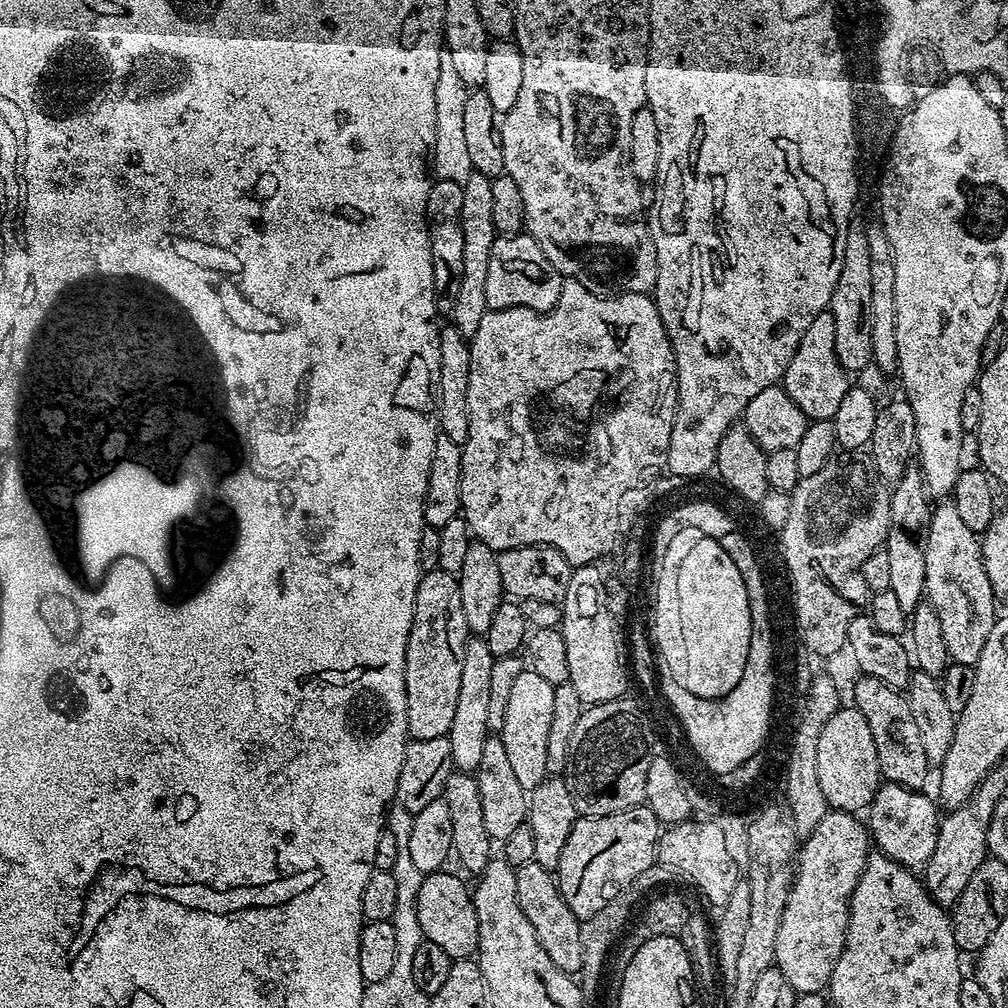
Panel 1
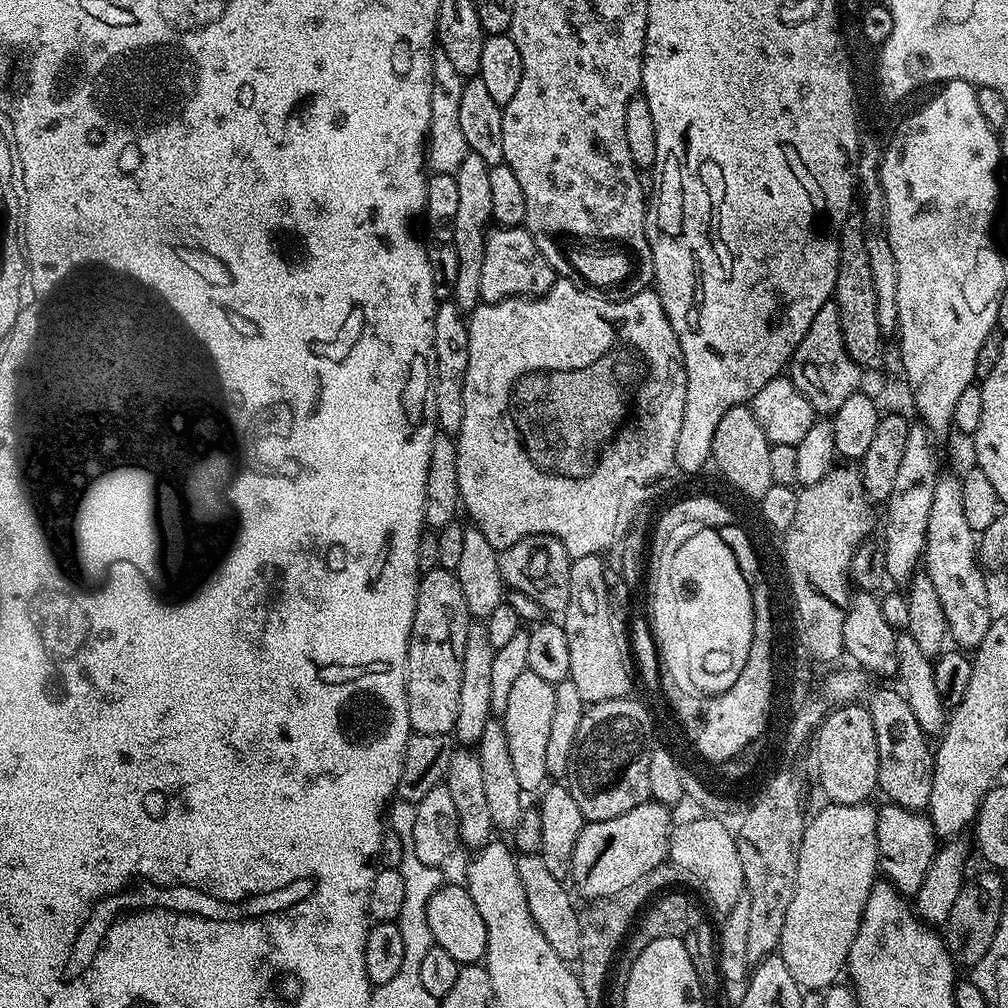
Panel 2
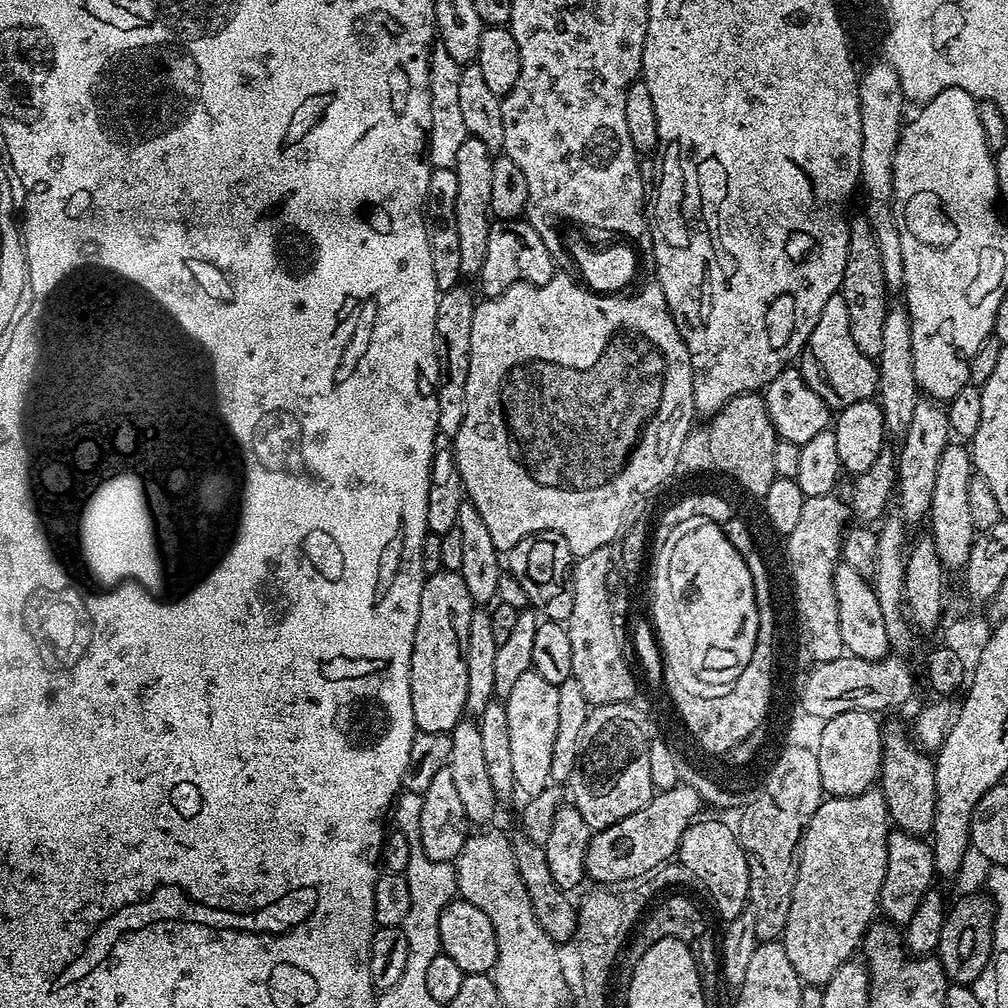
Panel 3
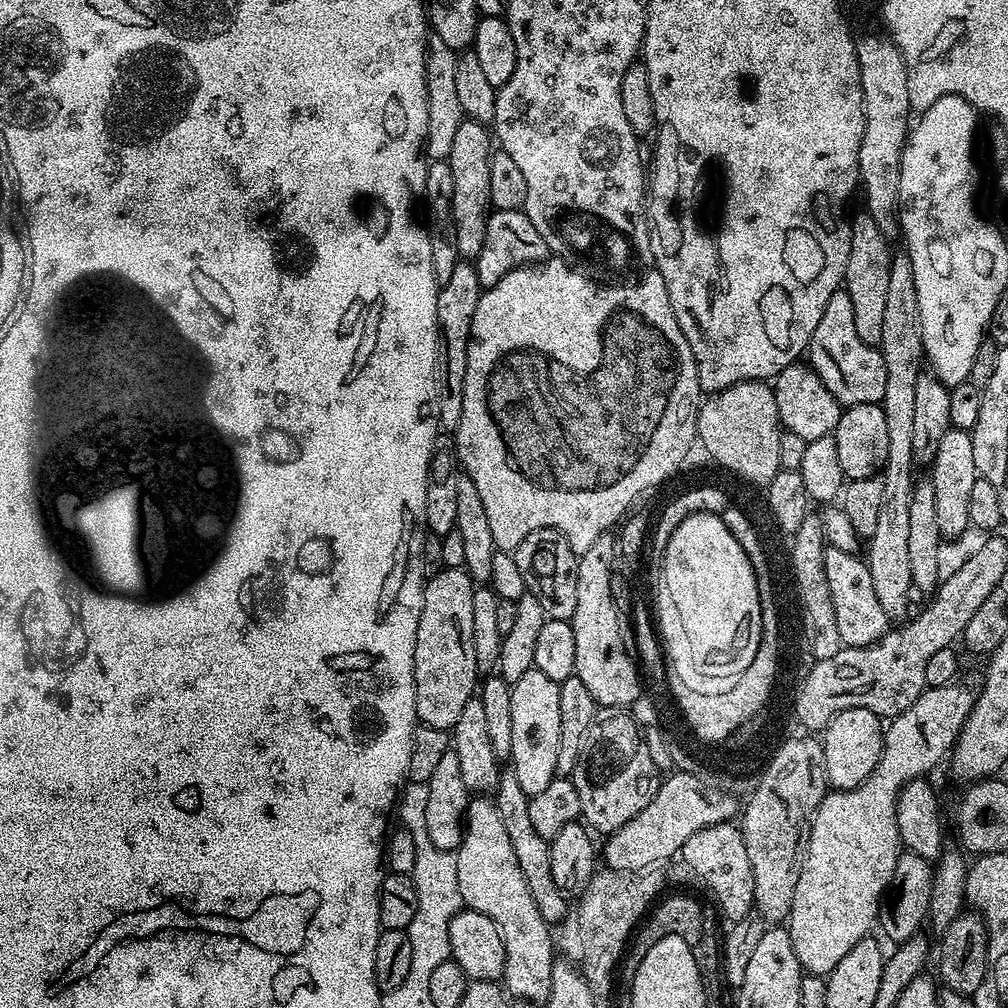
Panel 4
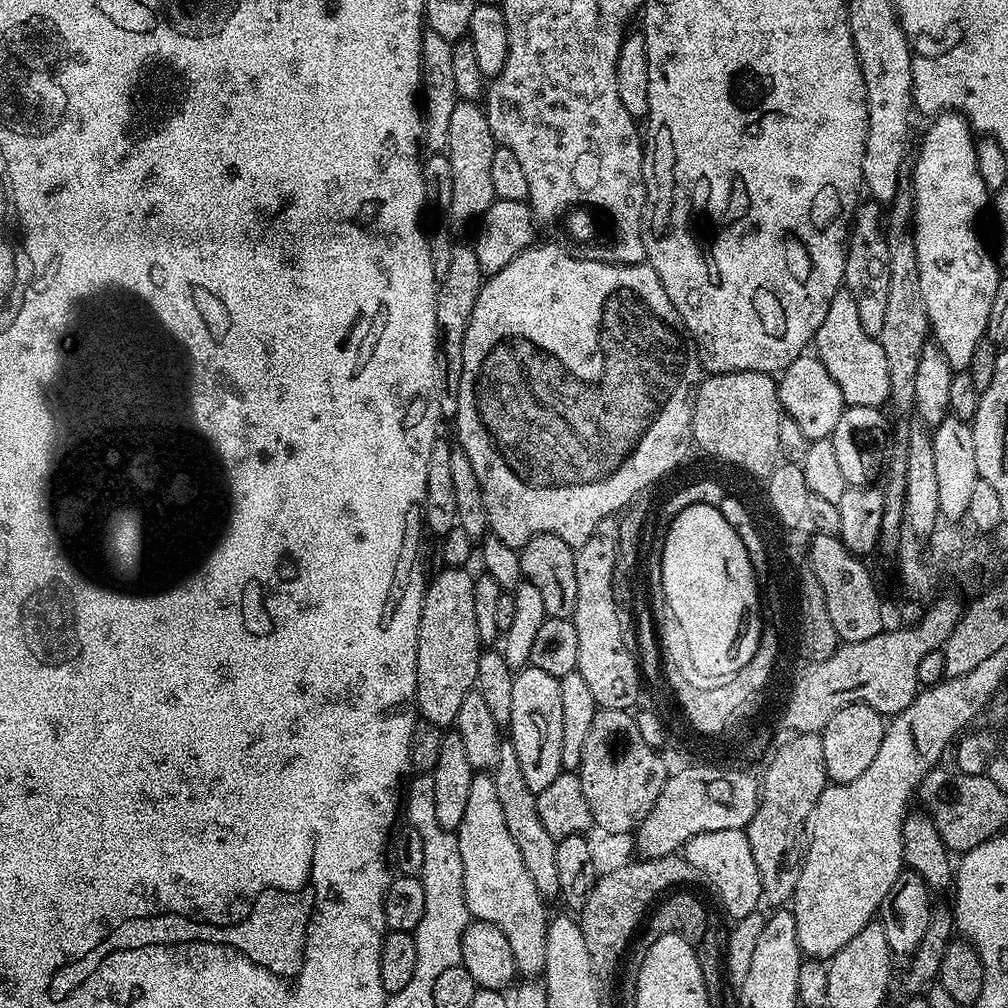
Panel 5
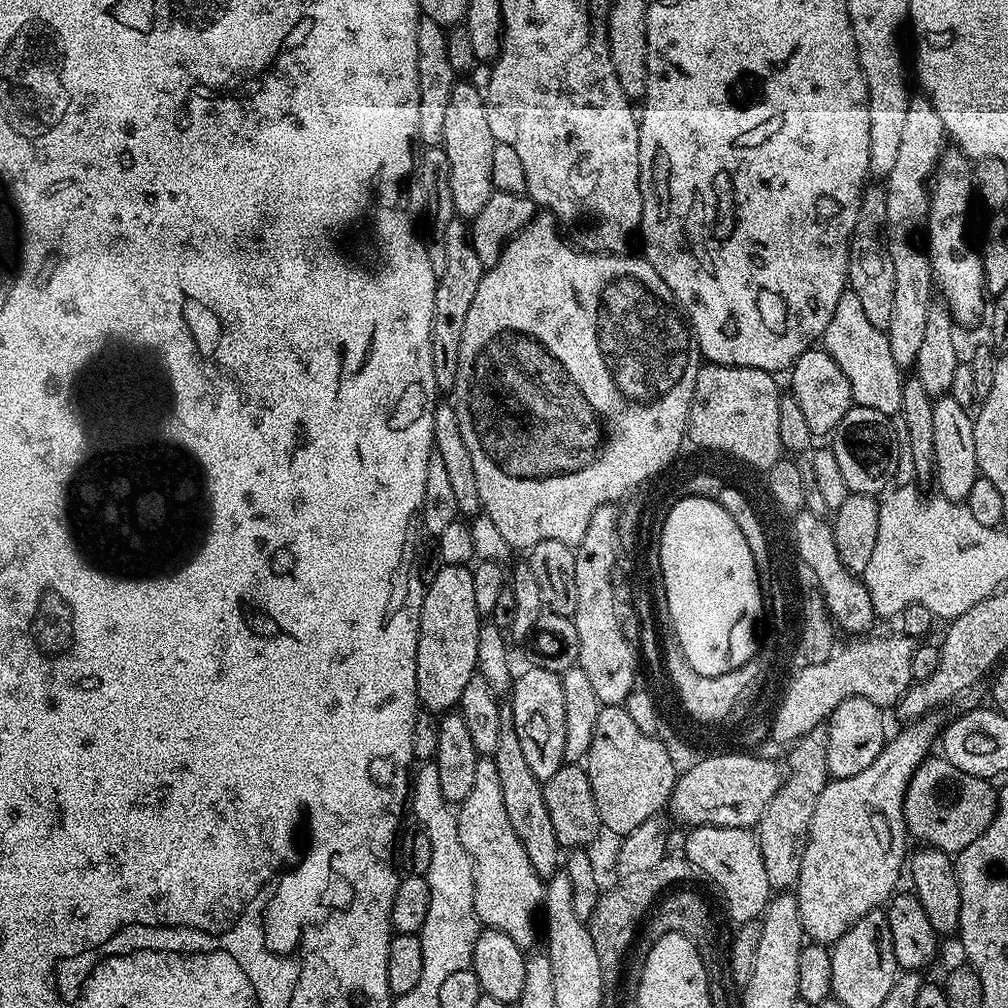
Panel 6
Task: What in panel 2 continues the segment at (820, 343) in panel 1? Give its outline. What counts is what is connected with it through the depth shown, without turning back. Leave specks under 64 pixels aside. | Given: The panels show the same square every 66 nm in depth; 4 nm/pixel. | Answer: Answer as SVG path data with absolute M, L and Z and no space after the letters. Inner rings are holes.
M835 299L827 300L822 310L814 314L814 322L810 322L806 338L802 338L794 350L790 361L790 378L817 414L835 414L850 394L861 391L860 372L861 365L854 363L850 354L846 354L846 346L842 342L842 318Z

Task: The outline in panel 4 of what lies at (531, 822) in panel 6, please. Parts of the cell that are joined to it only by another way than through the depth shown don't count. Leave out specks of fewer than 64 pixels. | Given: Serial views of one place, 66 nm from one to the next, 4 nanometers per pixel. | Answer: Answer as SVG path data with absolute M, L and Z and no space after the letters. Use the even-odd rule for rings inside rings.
M511 770L500 773L500 781L494 793L498 806L498 814L502 814L502 823L506 826L506 835L510 837L510 846L514 846L514 854L518 858L518 866L522 866L522 878L526 878L526 886L530 886L530 894L534 897L534 906L538 906L538 914L550 926L556 923L568 912L569 897L554 882L554 874L550 874L549 840L542 838L534 826L530 826L530 797L522 790L518 778Z

